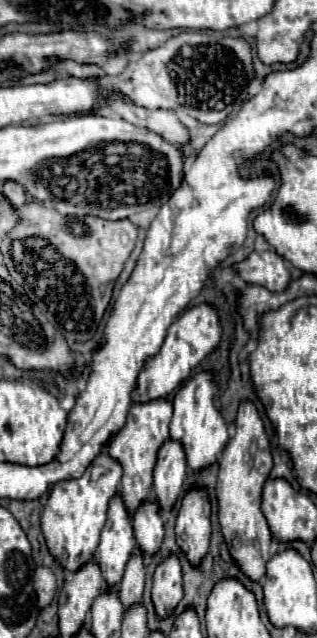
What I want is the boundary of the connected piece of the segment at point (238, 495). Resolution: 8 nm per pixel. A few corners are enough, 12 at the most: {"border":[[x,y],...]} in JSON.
{"border":[[251,402],[219,456],[217,520],[235,564],[265,576],[261,490],[273,458]]}

